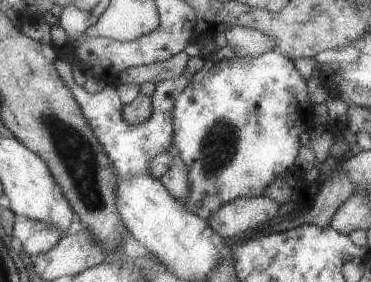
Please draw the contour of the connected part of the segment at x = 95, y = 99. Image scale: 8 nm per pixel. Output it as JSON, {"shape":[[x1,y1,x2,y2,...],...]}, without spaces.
{"shape":[[192,57,188,61,188,66,183,74,177,79,161,81,156,85,156,90,152,95,154,111,151,119,140,125,131,125,124,119,124,104,121,97,118,96,118,86,107,85,100,93,87,93,81,85,75,81,71,83,70,89,79,101,85,117,90,122,91,127,98,135,99,140,105,147,106,153,113,161,116,171,123,175,137,175,137,173,147,173,149,177,155,177,153,173,153,161,163,155,176,151,175,143,175,119,173,118,173,109,175,109,177,98,189,87,195,74,199,73,205,65,205,57]]}

